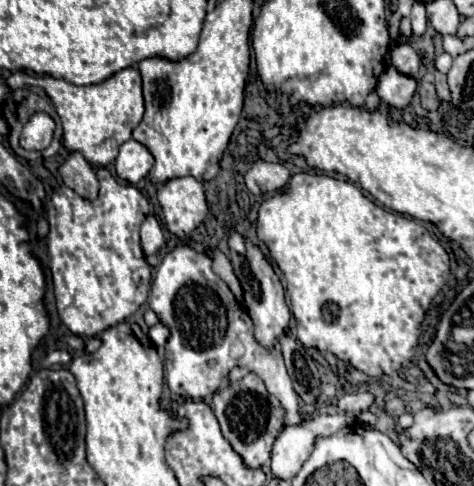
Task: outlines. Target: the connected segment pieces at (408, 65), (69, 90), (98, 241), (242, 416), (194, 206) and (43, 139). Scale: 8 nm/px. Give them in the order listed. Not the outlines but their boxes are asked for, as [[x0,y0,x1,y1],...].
[[392,42,422,76],[28,68,144,166],[46,168,150,338],[210,372,284,468],[158,176,208,236],[20,112,54,150]]

